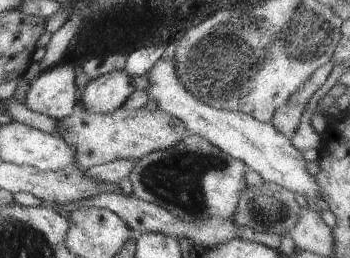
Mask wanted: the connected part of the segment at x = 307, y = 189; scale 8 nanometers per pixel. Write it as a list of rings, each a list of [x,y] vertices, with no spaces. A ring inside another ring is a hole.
[[[175,57],[158,59],[148,71],[147,78],[149,86],[146,91],[150,101],[163,112],[182,121],[190,134],[207,139],[224,153],[243,161],[248,168],[259,173],[264,182],[281,185],[288,191],[296,191],[314,200],[315,195],[321,196],[321,189],[314,176],[306,171],[307,161],[304,160],[301,151],[292,145],[290,136],[280,133],[271,122],[264,123],[234,110],[214,108],[194,97],[177,74]]]

